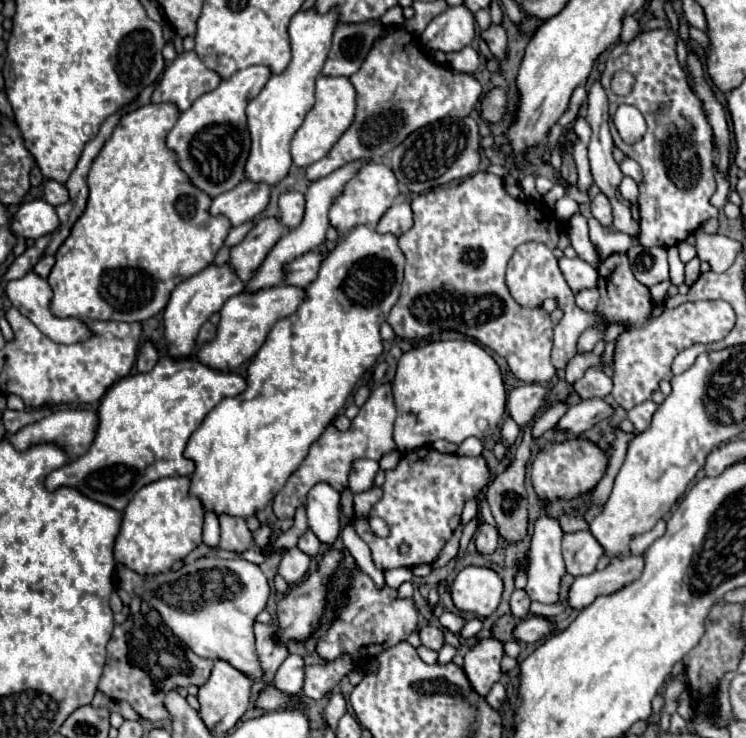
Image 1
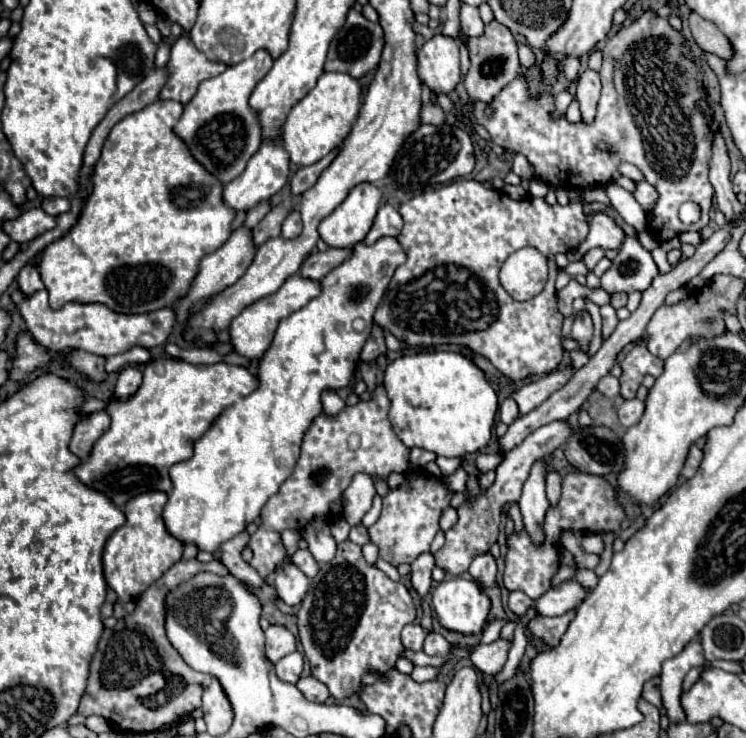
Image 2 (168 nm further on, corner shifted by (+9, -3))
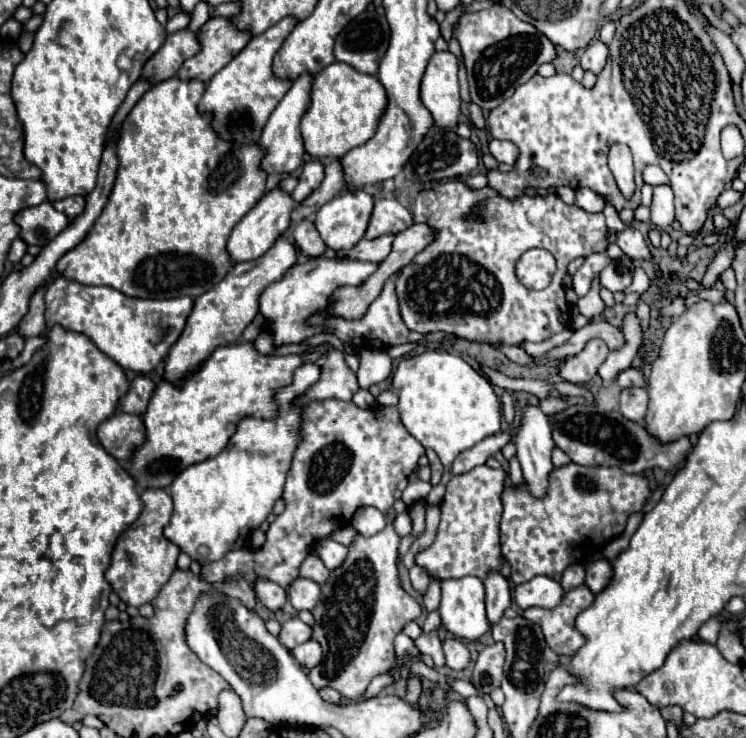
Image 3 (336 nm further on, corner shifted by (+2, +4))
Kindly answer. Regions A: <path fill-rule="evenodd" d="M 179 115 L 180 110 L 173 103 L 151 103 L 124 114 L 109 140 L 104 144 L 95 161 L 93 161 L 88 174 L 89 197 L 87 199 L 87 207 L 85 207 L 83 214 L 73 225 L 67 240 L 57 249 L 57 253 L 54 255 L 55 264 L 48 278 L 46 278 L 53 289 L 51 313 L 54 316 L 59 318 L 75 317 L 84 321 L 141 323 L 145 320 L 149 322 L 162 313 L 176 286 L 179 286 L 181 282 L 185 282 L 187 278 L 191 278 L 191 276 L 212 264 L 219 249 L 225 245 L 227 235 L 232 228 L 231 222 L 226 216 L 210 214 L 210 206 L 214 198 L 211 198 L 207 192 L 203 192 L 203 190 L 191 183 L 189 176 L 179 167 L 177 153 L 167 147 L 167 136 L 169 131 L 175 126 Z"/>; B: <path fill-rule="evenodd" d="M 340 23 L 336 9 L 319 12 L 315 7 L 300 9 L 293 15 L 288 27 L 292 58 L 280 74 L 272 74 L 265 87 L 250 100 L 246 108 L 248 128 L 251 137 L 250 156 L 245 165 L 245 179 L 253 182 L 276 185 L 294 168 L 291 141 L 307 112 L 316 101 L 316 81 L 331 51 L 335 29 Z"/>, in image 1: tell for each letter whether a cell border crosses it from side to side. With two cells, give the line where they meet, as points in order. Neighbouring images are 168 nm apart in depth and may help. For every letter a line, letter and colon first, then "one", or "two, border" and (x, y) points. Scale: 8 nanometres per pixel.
A: one
B: one

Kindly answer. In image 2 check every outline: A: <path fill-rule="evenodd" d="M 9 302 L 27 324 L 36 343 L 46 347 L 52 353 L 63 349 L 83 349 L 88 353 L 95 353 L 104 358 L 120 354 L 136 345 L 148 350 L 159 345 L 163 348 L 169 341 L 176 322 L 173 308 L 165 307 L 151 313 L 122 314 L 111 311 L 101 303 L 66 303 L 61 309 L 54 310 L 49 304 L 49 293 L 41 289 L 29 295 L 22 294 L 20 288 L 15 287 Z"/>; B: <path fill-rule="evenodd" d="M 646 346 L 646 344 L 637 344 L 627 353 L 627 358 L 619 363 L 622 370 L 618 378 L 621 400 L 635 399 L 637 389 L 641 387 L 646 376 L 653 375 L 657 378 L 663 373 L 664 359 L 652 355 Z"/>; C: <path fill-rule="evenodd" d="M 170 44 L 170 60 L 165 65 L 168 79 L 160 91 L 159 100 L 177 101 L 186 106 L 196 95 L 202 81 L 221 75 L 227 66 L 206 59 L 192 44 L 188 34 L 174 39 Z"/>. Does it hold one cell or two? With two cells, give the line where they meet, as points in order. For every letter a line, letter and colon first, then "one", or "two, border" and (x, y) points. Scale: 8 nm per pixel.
A: one
B: one
C: one

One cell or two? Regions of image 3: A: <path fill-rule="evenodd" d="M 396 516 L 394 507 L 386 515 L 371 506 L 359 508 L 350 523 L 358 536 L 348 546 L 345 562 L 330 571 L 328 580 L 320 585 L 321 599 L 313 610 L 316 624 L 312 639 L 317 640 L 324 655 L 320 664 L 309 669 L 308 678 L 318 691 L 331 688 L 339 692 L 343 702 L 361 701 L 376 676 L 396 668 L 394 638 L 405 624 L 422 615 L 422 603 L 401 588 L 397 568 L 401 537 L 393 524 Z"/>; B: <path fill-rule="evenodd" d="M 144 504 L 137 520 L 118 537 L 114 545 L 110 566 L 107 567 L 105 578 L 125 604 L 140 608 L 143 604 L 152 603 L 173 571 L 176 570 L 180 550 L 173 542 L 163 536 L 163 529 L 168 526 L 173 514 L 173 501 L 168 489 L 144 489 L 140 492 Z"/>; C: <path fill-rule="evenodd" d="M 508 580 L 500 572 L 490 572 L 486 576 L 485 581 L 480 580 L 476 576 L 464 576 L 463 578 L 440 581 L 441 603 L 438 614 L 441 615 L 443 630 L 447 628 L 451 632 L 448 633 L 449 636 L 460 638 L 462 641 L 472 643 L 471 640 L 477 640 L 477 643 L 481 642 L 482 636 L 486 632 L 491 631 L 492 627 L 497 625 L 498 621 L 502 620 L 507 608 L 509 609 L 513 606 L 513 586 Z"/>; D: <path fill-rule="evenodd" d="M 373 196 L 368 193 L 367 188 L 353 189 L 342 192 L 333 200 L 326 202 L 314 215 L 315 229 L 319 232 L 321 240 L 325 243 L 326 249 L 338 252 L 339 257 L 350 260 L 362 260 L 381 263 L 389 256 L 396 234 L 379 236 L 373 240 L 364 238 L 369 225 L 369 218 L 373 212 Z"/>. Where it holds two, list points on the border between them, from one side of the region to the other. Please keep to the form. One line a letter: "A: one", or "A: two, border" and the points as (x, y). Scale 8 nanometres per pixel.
A: two, border (386, 515), (385, 519), (387, 521), (379, 531), (370, 536), (358, 534)
B: one
C: two, border (484, 581), (485, 614), (491, 627)
D: two, border (363, 236), (353, 247), (338, 252)

